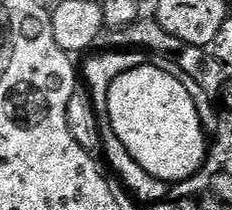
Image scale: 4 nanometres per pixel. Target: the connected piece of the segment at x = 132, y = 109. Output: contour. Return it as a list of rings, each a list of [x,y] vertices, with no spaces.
[[[134,65],[115,79],[107,96],[107,126],[116,141],[123,144],[138,170],[170,184],[194,178],[207,153],[207,132],[201,126],[195,100],[188,85],[173,74],[157,66]]]

